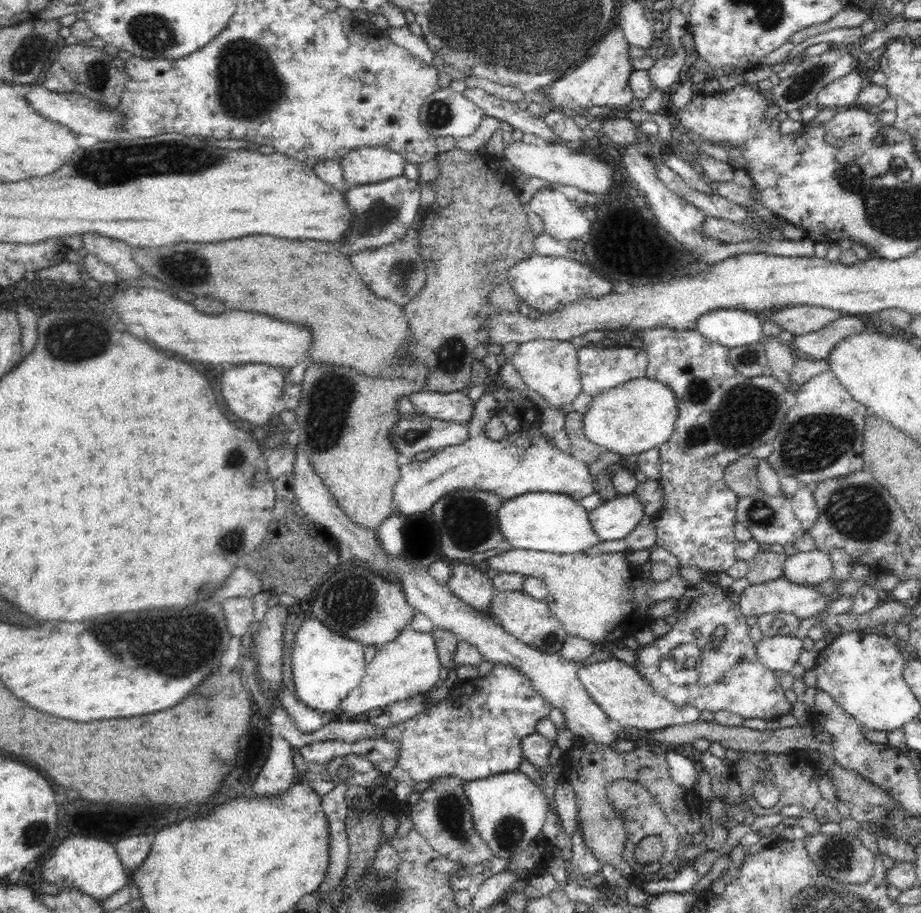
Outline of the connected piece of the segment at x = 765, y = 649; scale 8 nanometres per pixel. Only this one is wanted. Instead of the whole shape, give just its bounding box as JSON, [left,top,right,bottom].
[755,634,803,673]

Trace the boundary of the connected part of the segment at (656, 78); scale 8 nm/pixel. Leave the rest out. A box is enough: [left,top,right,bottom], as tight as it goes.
[649,47,691,91]

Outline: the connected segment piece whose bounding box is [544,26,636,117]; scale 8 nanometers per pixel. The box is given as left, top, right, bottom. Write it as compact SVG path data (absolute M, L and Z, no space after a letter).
M619 26L612 27L612 30L594 45L588 59L574 70L566 72L546 88L544 98L548 107L563 110L572 115L580 114L588 117L588 113L586 111L584 113L584 110L591 106L616 108L633 105L636 99L628 85L628 79L634 69L630 63L632 58L628 54L628 45L629 42L626 40L623 30Z

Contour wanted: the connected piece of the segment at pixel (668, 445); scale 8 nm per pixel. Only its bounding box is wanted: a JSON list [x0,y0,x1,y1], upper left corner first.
[604,330,796,573]

